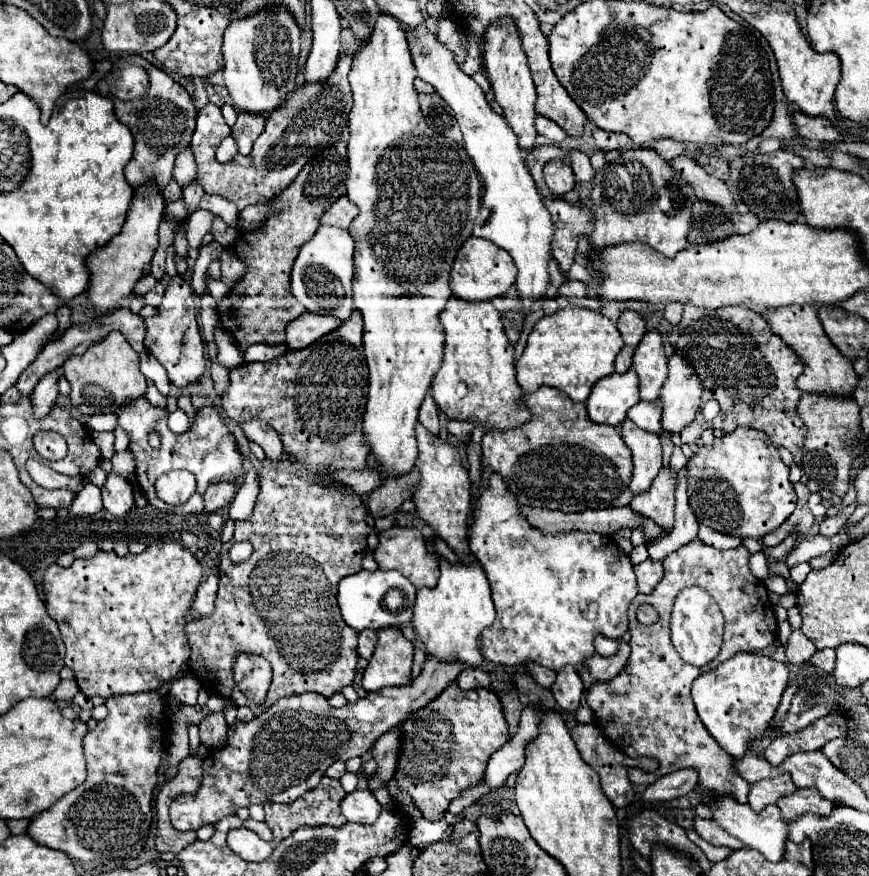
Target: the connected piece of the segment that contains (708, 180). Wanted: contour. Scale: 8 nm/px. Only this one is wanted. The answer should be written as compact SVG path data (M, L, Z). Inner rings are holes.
M676 156L668 164L672 166L674 172L678 172L694 188L694 194L700 200L716 202L728 214L734 212L734 200L732 200L732 194L730 194L728 186L726 186L726 182L718 180L716 176L710 176L700 164L696 164L688 156Z

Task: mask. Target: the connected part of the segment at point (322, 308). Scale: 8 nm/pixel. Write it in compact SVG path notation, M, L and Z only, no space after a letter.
M320 226L312 240L308 240L294 262L292 268L292 296L314 314L330 314L338 320L346 320L352 306L352 290L350 282L354 278L354 240L348 230L334 226Z

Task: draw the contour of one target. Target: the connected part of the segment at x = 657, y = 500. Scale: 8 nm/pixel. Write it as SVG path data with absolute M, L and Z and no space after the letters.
M662 468L650 490L632 498L630 508L646 518L652 518L658 522L658 526L670 532L674 528L674 488L676 476L670 472L670 468Z

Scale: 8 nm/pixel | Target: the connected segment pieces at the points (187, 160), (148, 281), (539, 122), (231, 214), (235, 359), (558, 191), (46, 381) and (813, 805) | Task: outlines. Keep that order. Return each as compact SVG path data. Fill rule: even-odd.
M184 150L178 160L176 160L176 166L174 166L174 180L184 188L188 186L190 182L196 180L196 162L194 162L194 156L192 156L192 150Z
M146 274L146 276L142 276L142 278L138 280L138 284L134 286L134 294L146 294L146 292L150 292L156 284L158 284L158 280L152 278L152 274Z
M546 116L536 118L536 130L538 130L538 134L546 136L550 142L562 142L566 138L566 132L562 128L558 128L558 124Z
M204 194L202 202L200 202L200 208L210 210L212 214L220 216L228 226L234 226L234 228L238 226L238 208L236 208L232 202L228 202L228 200L220 198L220 196ZM228 220L230 220L230 222L228 222Z
M216 326L214 340L216 340L216 346L218 346L216 360L218 360L220 366L226 366L228 370L232 370L234 366L240 366L244 362L242 350L238 350L234 346L234 342L230 342L230 334L226 334L226 330L222 330L222 326Z
M552 160L550 164L546 164L544 166L544 180L554 196L564 196L566 192L574 190L574 186L576 186L574 172L564 160Z
M60 368L42 376L38 386L32 392L32 410L34 410L34 418L46 418L46 414L50 414L52 406L56 404L58 398L58 380L60 376Z
M800 788L790 798L780 798L778 808L782 812L782 818L786 818L786 822L792 822L802 814L828 816L832 812L834 804L824 800L818 794L818 790L814 790L814 788Z

